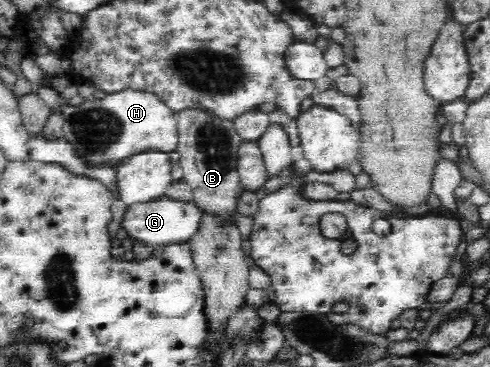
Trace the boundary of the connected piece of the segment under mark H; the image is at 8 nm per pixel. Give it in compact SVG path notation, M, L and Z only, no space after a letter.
M125 88L109 92L102 99L90 97L78 106L63 101L59 109L65 116L63 136L76 145L86 161L113 161L119 165L121 159L143 150L159 149L163 153L177 150L179 132L175 110L156 93Z

